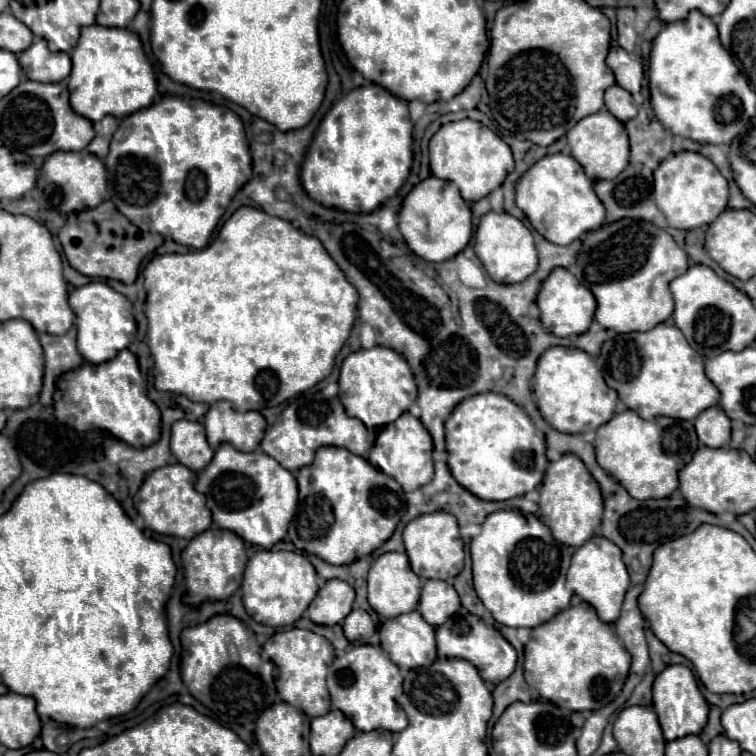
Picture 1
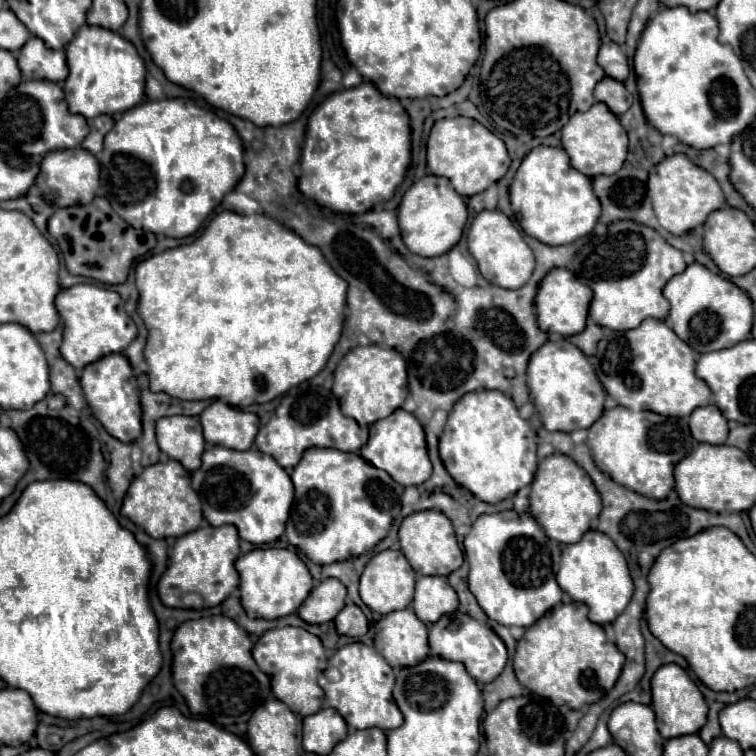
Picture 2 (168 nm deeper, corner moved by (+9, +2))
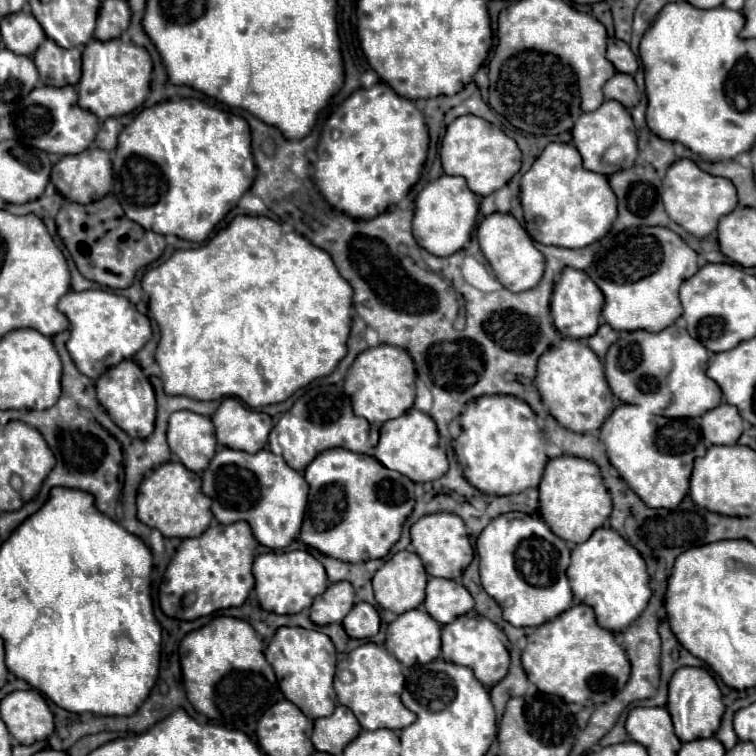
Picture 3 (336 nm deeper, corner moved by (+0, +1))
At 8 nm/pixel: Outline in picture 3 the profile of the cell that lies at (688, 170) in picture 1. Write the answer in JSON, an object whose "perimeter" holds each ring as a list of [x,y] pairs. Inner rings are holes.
{"perimeter":[[[677,159],[663,179],[663,193],[661,193],[665,211],[669,217],[681,225],[687,233],[695,237],[707,237],[711,231],[715,231],[719,217],[731,213],[737,207],[737,195],[735,187],[725,177],[713,177],[705,171],[701,171],[691,159]]]}

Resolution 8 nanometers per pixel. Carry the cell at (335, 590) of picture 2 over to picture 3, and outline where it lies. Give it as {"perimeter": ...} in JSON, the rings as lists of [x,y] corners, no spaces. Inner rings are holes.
{"perimeter":[[[349,581],[331,583],[327,591],[313,601],[309,615],[315,625],[329,625],[329,623],[341,623],[345,615],[355,605],[355,591]]]}

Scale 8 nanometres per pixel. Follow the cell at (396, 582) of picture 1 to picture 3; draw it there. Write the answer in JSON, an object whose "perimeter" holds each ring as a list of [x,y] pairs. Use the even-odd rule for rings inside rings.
{"perimeter":[[[399,551],[373,577],[375,601],[383,609],[401,615],[423,603],[425,583],[427,573],[421,559],[411,551]]]}

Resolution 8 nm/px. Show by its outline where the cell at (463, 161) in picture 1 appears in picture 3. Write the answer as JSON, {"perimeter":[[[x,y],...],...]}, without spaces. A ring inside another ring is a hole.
{"perimeter":[[[463,115],[447,125],[447,133],[441,143],[441,163],[447,175],[465,177],[469,189],[485,197],[507,185],[507,181],[521,169],[521,151],[499,127],[475,115]]]}

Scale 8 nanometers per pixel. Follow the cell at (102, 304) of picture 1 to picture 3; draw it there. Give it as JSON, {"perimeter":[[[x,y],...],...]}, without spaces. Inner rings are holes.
{"perimeter":[[[89,289],[89,291],[69,291],[61,297],[57,309],[69,319],[69,341],[67,351],[73,357],[77,369],[89,379],[97,379],[105,369],[121,363],[123,359],[131,359],[149,339],[151,339],[151,323],[145,315],[141,315],[135,305],[121,295]]]}

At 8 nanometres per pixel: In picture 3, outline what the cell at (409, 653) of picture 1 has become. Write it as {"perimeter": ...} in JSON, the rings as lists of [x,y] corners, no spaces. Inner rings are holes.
{"perimeter":[[[425,609],[407,611],[389,625],[385,647],[405,667],[429,663],[441,653],[441,625]]]}

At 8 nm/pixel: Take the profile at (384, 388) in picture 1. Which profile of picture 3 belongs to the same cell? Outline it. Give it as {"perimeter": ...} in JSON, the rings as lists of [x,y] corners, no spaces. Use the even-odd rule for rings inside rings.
{"perimeter":[[[377,345],[357,355],[345,373],[345,393],[351,397],[355,415],[365,417],[369,423],[385,423],[401,417],[415,403],[415,365],[409,353],[393,345]]]}

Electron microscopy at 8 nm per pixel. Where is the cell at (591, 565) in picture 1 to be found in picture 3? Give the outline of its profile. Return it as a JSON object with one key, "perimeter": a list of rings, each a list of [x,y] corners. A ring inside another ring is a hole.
{"perimeter":[[[599,527],[585,543],[577,545],[571,551],[567,577],[573,595],[581,603],[593,607],[597,623],[609,631],[623,631],[631,621],[641,615],[651,597],[649,575],[643,557],[637,553],[637,549],[627,545],[617,531],[609,527]]]}

